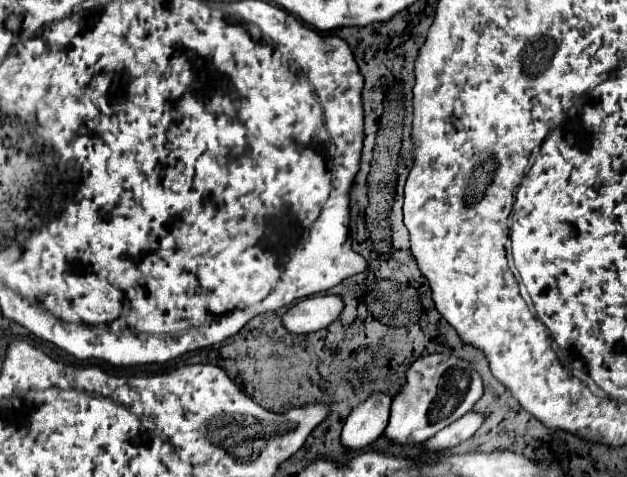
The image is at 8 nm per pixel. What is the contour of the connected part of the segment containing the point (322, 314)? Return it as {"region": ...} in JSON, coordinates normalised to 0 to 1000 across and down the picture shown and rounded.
{"region":[[[523,616],[523,621],[498,621],[478,629],[472,642],[466,642],[450,675],[456,692],[469,700],[494,700],[523,688],[549,650],[549,629],[542,621]]]}

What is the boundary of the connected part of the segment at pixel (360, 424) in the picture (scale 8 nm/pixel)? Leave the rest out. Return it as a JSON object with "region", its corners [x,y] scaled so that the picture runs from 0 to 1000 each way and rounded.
{"region":[[[612,822],[590,826],[577,847],[571,847],[549,885],[545,931],[552,939],[581,939],[593,931],[616,897],[625,834]]]}

